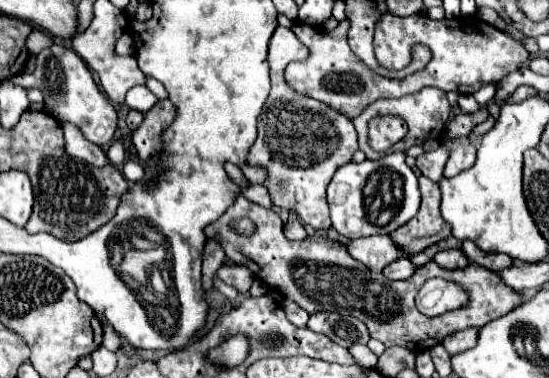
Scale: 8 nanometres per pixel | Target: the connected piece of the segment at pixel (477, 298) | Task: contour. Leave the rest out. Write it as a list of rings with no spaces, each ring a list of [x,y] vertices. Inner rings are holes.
[[[236,195],[232,207],[228,207],[218,221],[210,223],[204,229],[204,235],[208,239],[218,239],[230,261],[248,267],[254,277],[280,291],[282,297],[292,299],[308,313],[336,311],[342,315],[352,315],[366,323],[372,339],[382,341],[386,347],[408,347],[414,353],[426,351],[426,343],[430,343],[430,347],[442,343],[448,333],[462,331],[468,327],[482,327],[488,321],[498,319],[500,315],[506,315],[512,309],[520,307],[520,303],[524,303],[514,289],[508,289],[500,281],[500,275],[496,271],[474,263],[470,263],[466,269],[444,269],[434,261],[428,261],[426,265],[418,267],[410,279],[390,281],[382,273],[368,271],[360,261],[350,257],[346,245],[328,237],[312,235],[304,241],[288,241],[282,233],[280,217],[272,209],[264,209],[242,195]],[[240,217],[248,217],[254,221],[256,231],[250,237],[232,231],[230,225]],[[428,277],[444,277],[448,281],[460,283],[470,293],[470,303],[458,311],[444,313],[442,317],[424,317],[414,305],[414,295]]]

